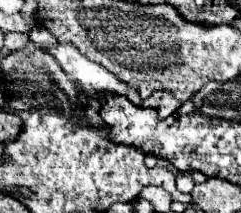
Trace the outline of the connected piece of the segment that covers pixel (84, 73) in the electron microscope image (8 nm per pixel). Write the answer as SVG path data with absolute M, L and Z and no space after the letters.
M56 42L56 44L44 44L40 48L50 52L56 58L56 62L62 66L62 70L68 74L68 78L88 94L96 94L98 90L108 90L108 92L132 98L134 104L142 102L138 92L130 90L124 82L120 82L116 76L112 76L108 70L98 66L96 62L90 62L86 56L80 54L80 50L74 44Z

